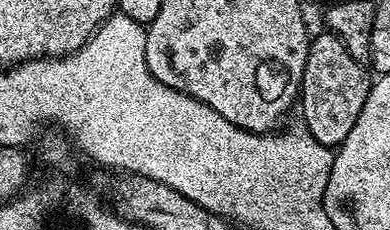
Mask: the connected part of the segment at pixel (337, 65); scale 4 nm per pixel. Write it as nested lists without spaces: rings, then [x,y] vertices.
[[[322,31],[310,38],[301,86],[301,106],[303,105],[302,124],[317,139],[317,143],[338,147],[353,131],[353,123],[361,115],[361,107],[365,107],[365,99],[371,90],[372,78],[367,77],[368,70],[349,51],[345,51],[345,43],[330,31]]]

